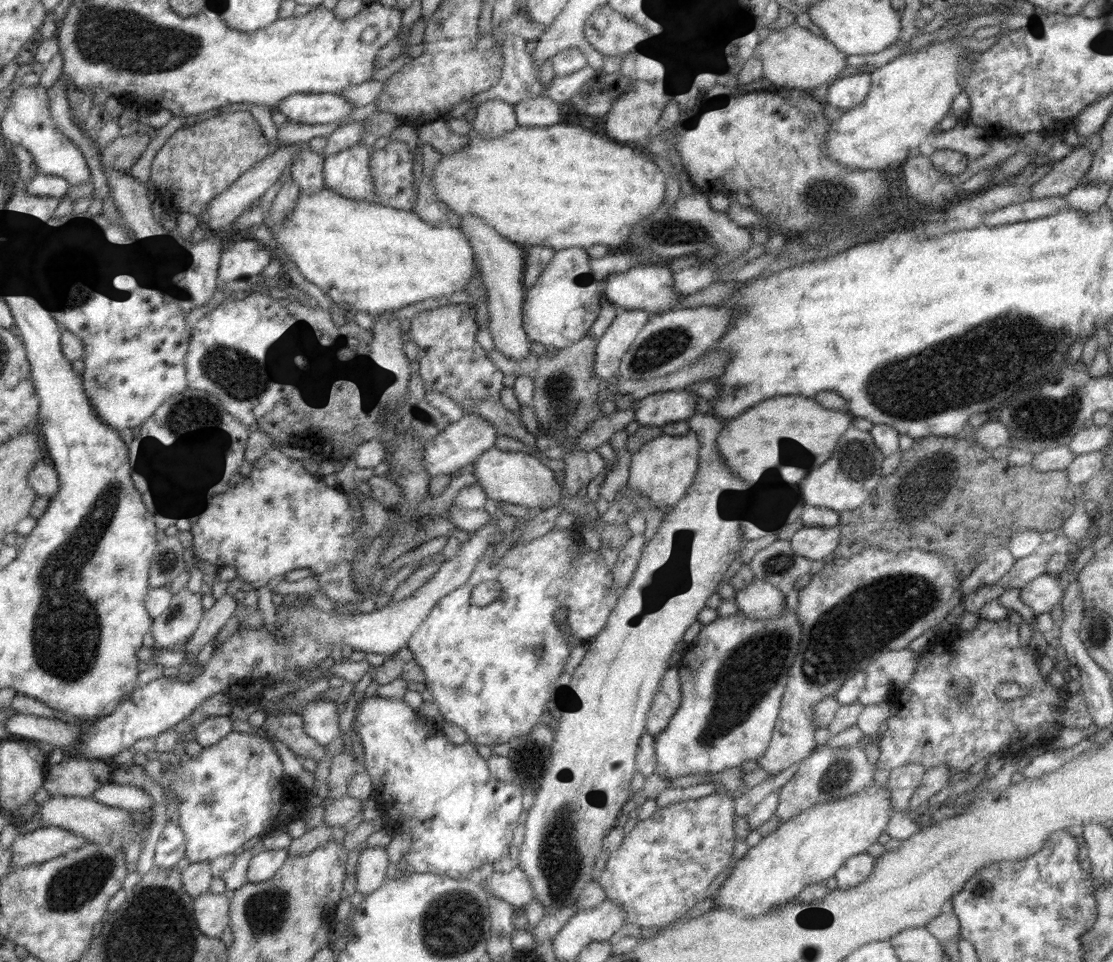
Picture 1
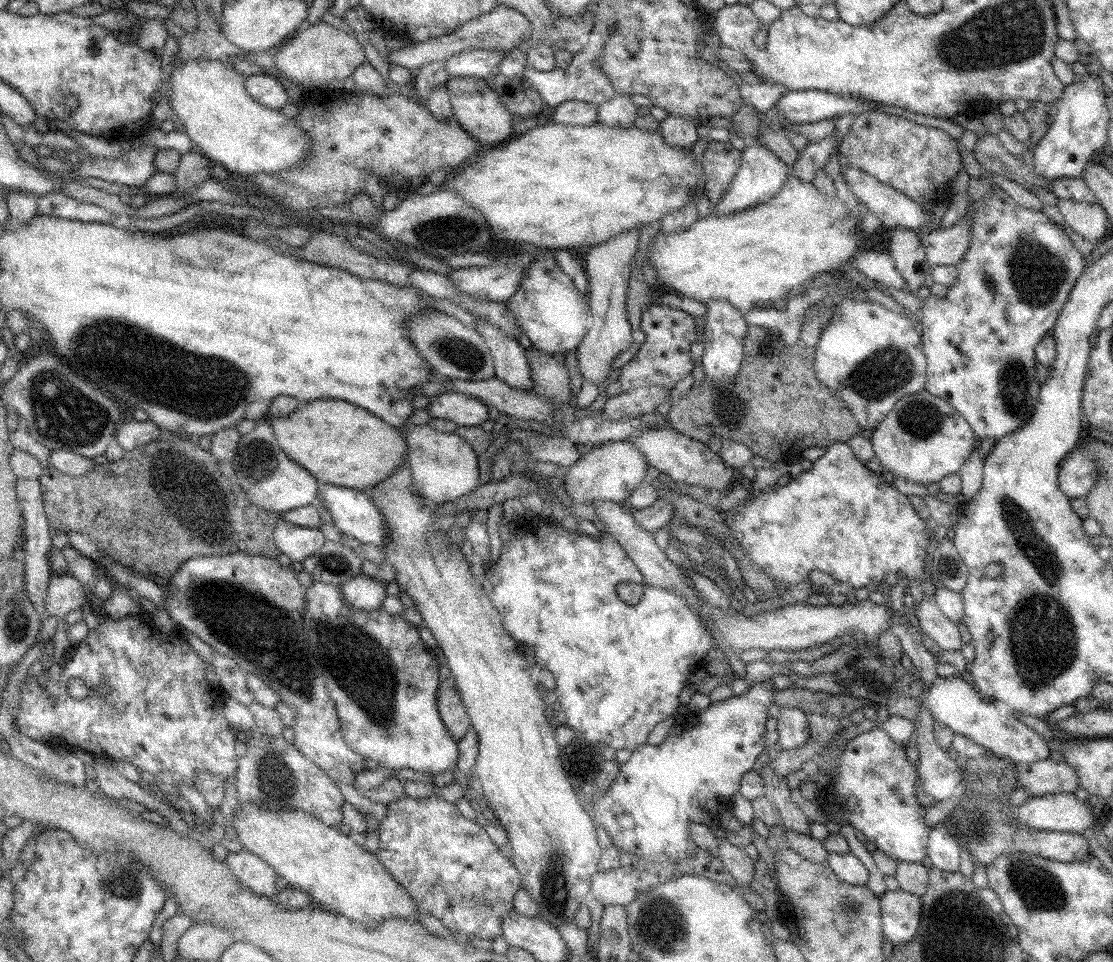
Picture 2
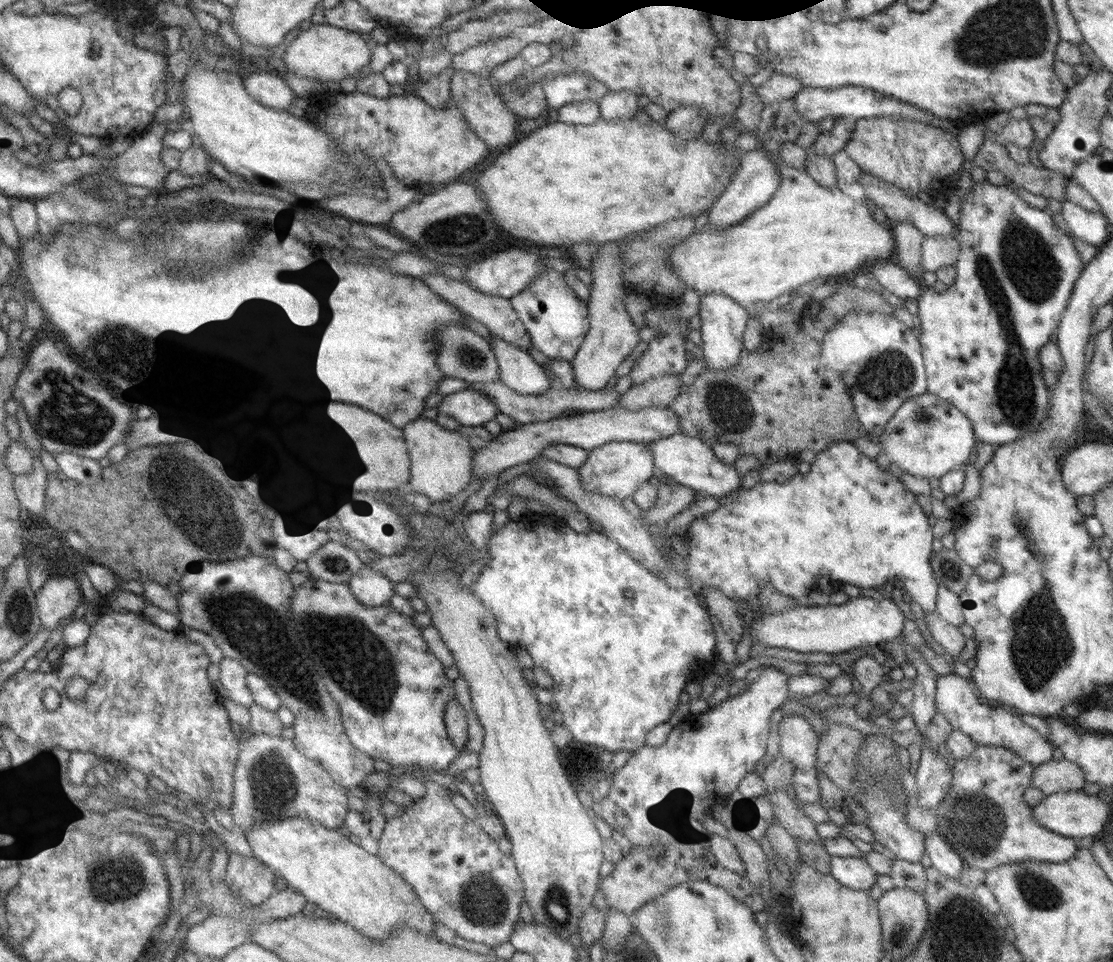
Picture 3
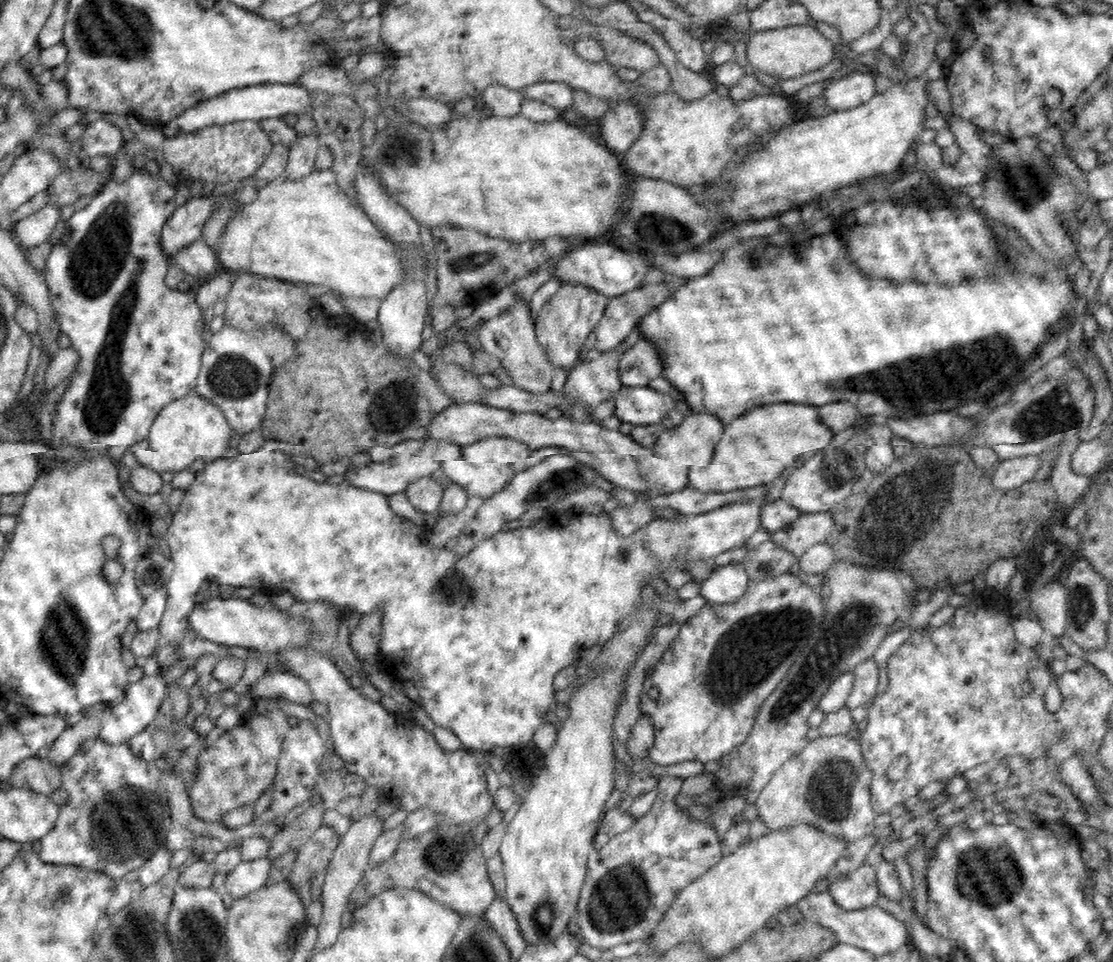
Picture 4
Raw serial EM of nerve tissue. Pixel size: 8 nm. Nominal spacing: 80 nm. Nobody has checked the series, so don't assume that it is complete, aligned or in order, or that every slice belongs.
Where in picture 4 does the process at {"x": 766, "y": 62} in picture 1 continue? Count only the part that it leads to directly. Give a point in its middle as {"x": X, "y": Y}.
{"x": 790, "y": 52}

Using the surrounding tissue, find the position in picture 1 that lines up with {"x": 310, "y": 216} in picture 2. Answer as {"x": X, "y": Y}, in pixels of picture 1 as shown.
{"x": 802, "y": 216}

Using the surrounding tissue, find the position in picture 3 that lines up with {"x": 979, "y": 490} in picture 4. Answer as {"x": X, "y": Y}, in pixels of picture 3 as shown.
{"x": 122, "y": 490}

